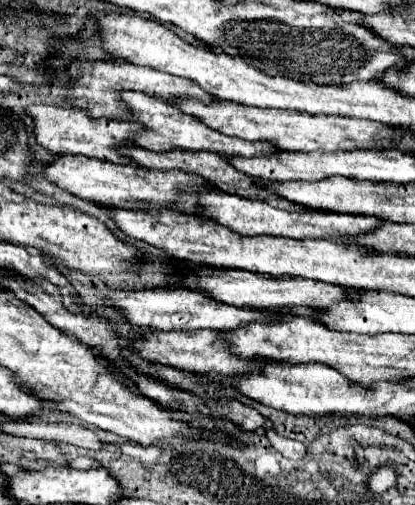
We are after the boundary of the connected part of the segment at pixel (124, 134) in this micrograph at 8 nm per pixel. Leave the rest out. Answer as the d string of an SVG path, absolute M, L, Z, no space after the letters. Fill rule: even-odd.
M29 105L25 113L33 119L33 133L37 143L55 155L73 153L85 155L89 159L111 159L113 163L131 163L127 157L121 157L117 153L117 147L127 145L127 137L141 129L135 121L117 121L107 117L91 119L85 115L85 111L73 111L51 105Z

